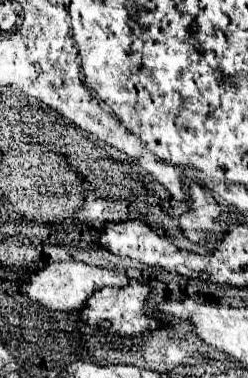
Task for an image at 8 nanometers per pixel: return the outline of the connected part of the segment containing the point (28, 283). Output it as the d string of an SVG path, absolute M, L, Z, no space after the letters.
M65 260L65 262L51 262L41 266L29 280L25 280L23 286L23 294L47 308L47 310L59 310L59 312L71 312L71 310L79 310L85 306L85 302L89 300L89 296L97 290L101 290L103 286L127 286L129 278L115 272L115 270L105 270L105 268L95 268L83 262L75 262L75 260Z

